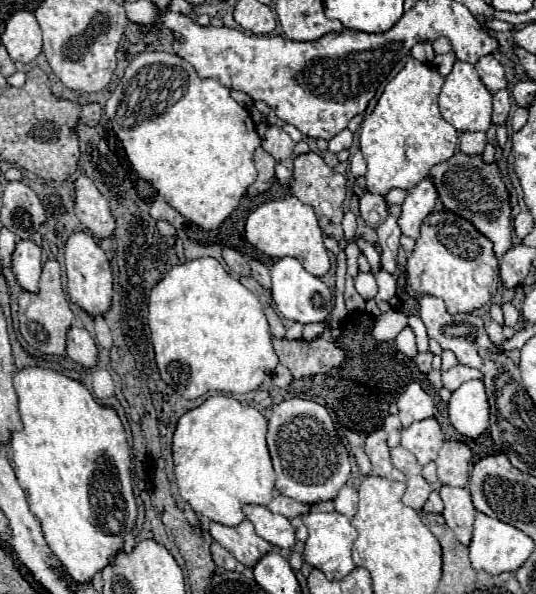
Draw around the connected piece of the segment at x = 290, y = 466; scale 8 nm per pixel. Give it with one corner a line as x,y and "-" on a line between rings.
293,397
275,405
269,419
267,445
277,473
277,491
301,503
313,505
319,501
331,501
343,485
355,487
358,493
361,481
367,476
360,473
354,459
347,455
327,409
315,401

